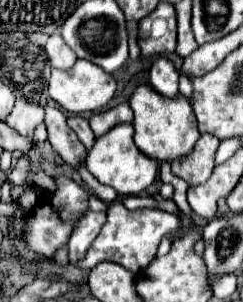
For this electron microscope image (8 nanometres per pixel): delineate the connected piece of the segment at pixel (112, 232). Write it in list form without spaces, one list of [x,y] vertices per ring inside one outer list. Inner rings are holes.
[[[113,201],[107,211],[107,223],[103,225],[101,233],[87,249],[85,257],[75,263],[75,267],[91,271],[95,265],[99,265],[103,261],[111,261],[111,263],[123,265],[125,269],[129,269],[133,273],[139,273],[141,269],[145,269],[145,265],[149,265],[155,259],[161,239],[175,237],[179,233],[181,233],[181,219],[177,215],[155,211],[155,209],[145,209],[145,213],[129,211],[119,201]]]

